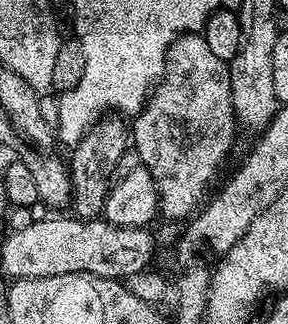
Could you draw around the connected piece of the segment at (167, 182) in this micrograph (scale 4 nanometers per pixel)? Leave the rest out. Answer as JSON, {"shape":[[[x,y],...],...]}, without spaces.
{"shape":[[[183,33],[166,48],[166,65],[162,68],[162,76],[133,121],[132,149],[138,152],[142,160],[139,161],[141,168],[147,169],[156,183],[159,214],[170,221],[186,216],[189,218],[207,200],[211,192],[210,184],[221,171],[234,145],[236,122],[230,106],[230,70],[227,62],[216,59],[215,53],[198,33]]]}

